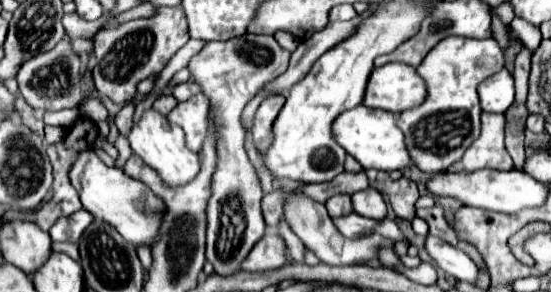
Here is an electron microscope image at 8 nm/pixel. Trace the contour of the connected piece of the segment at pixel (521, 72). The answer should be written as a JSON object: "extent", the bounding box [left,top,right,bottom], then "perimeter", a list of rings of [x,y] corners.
{"extent":[515,47,531,103],"perimeter":[[[521,47],[517,59],[515,59],[515,89],[517,89],[517,103],[523,103],[527,99],[527,79],[529,79],[529,59],[531,59],[531,51],[527,51],[527,47]]]}

